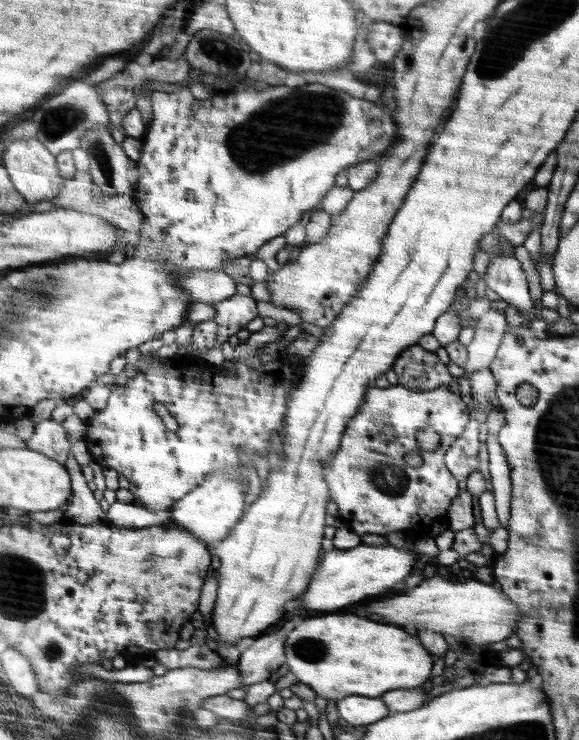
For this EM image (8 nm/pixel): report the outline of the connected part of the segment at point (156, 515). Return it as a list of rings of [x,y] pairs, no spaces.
[[[118,500],[110,504],[106,516],[107,523],[127,529],[141,529],[170,521],[169,510],[153,511],[136,502]]]

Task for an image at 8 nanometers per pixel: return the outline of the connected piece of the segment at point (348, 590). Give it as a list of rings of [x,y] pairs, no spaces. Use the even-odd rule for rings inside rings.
[[[362,544],[356,548],[343,549],[334,547],[322,557],[322,563],[318,564],[318,570],[314,571],[299,601],[306,610],[336,610],[370,594],[380,594],[396,582],[404,582],[412,564],[416,562],[416,555],[420,556],[420,552],[414,546],[406,548],[406,554],[392,544]],[[408,551],[414,551],[414,554],[408,554]]]

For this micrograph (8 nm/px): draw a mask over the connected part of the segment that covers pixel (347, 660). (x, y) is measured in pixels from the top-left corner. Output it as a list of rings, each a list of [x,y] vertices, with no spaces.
[[[328,614],[308,620],[297,620],[294,629],[286,636],[284,651],[286,651],[285,662],[299,682],[307,684],[316,694],[324,698],[336,698],[336,702],[350,694],[380,697],[384,692],[398,688],[408,689],[428,685],[432,666],[435,666],[432,655],[416,636],[404,632],[398,626],[378,624],[360,618],[356,614]]]

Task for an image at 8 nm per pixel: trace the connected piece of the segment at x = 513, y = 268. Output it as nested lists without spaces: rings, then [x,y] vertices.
[[[514,256],[494,258],[482,275],[486,286],[519,312],[528,312],[533,307],[528,290],[526,274]]]

